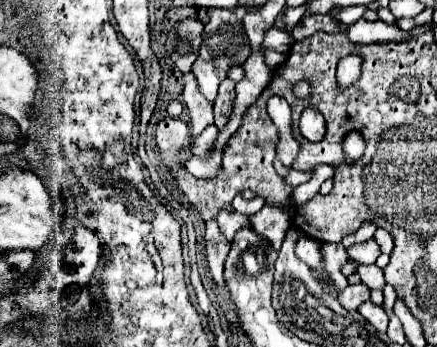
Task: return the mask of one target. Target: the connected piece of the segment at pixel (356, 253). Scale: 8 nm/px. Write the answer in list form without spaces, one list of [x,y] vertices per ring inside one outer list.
[[[368,240],[368,242],[364,242],[364,244],[352,246],[352,248],[348,250],[348,254],[350,254],[350,258],[352,258],[354,262],[358,262],[358,264],[374,264],[376,258],[380,256],[380,248],[376,246],[374,240]]]

